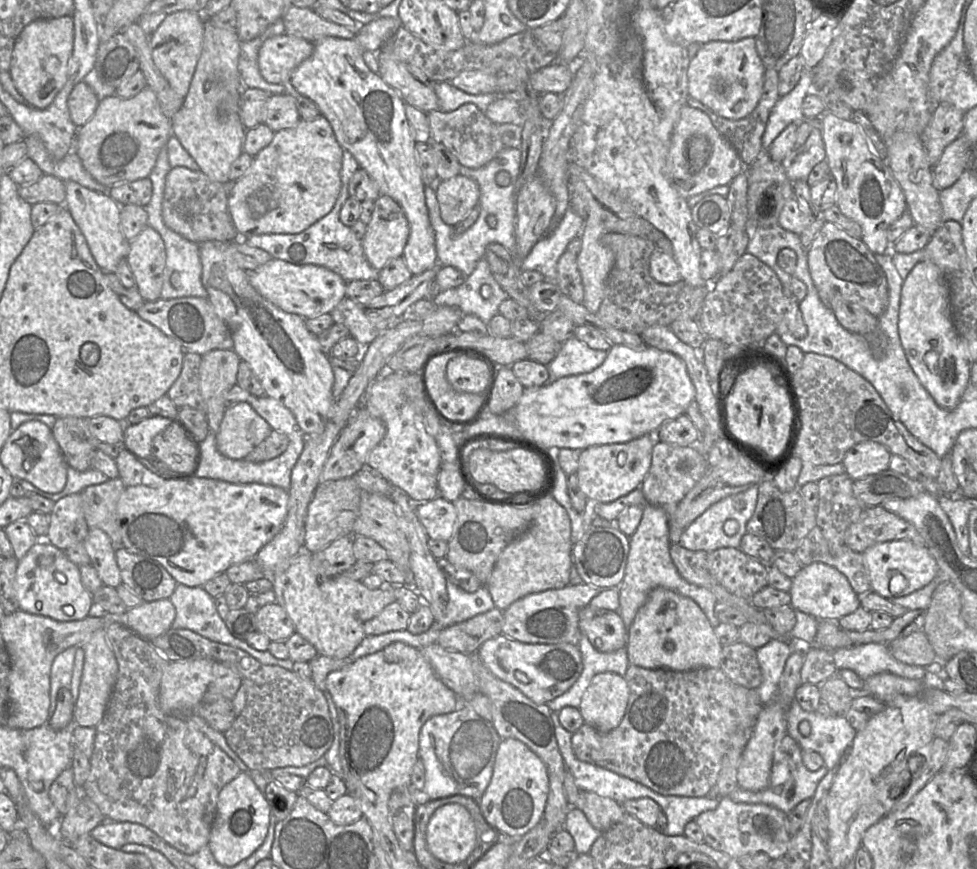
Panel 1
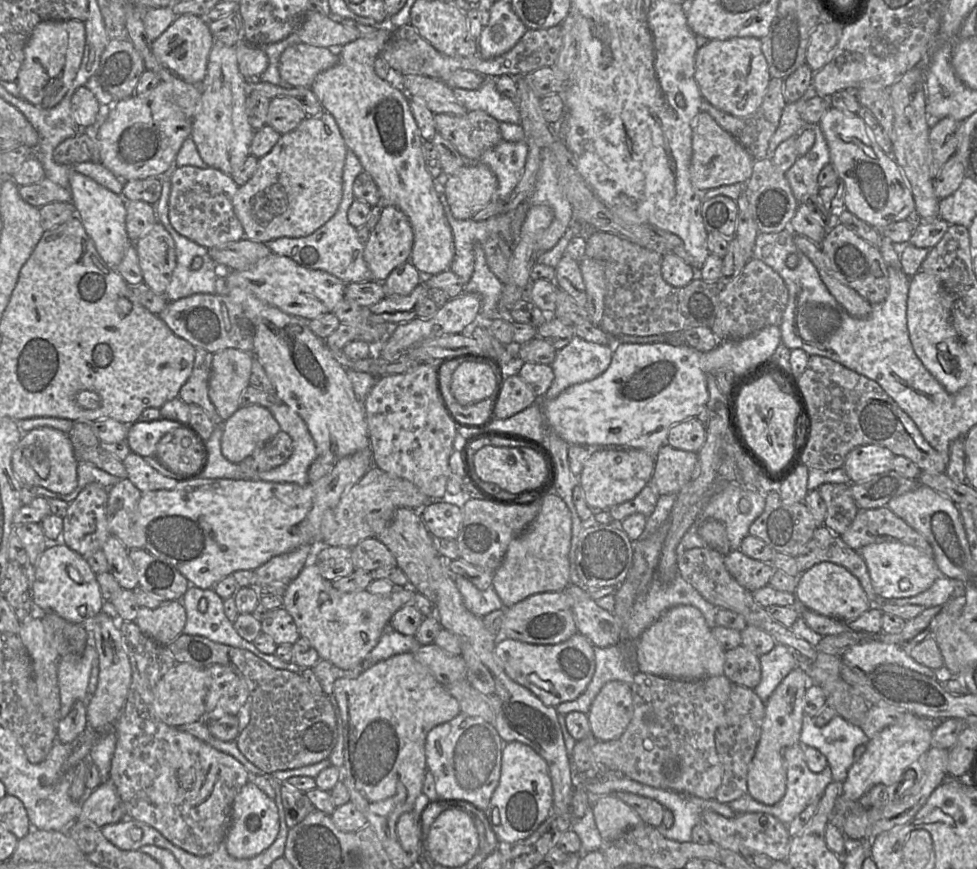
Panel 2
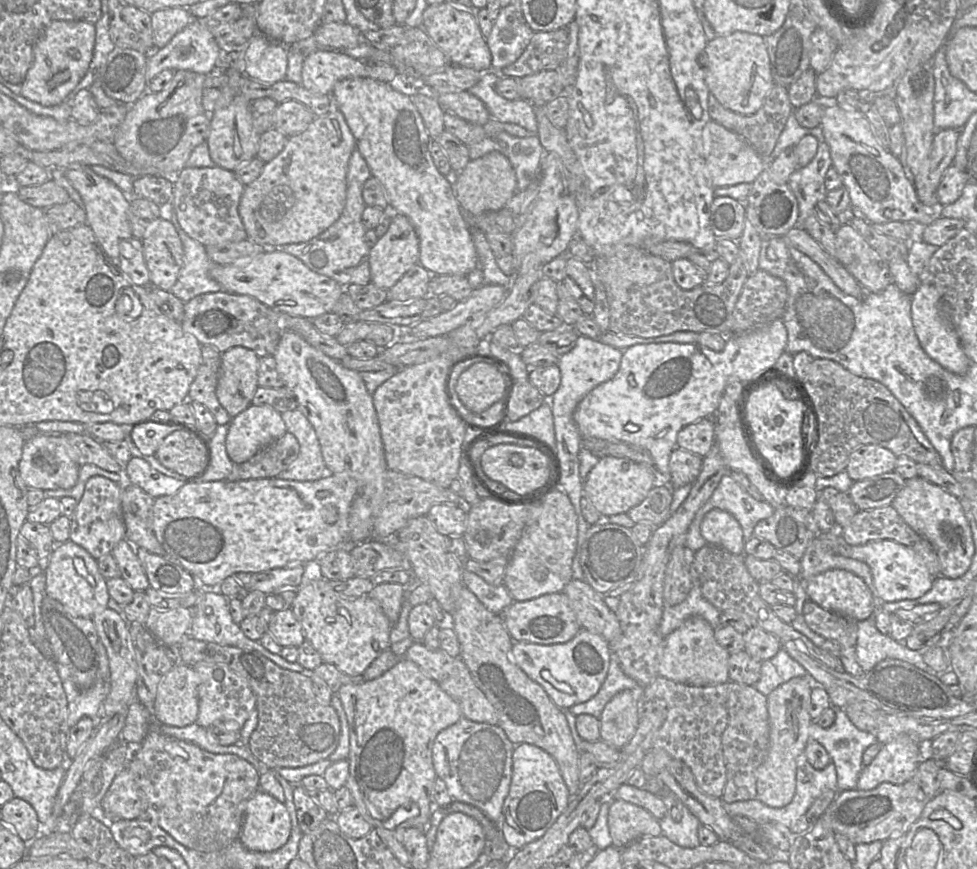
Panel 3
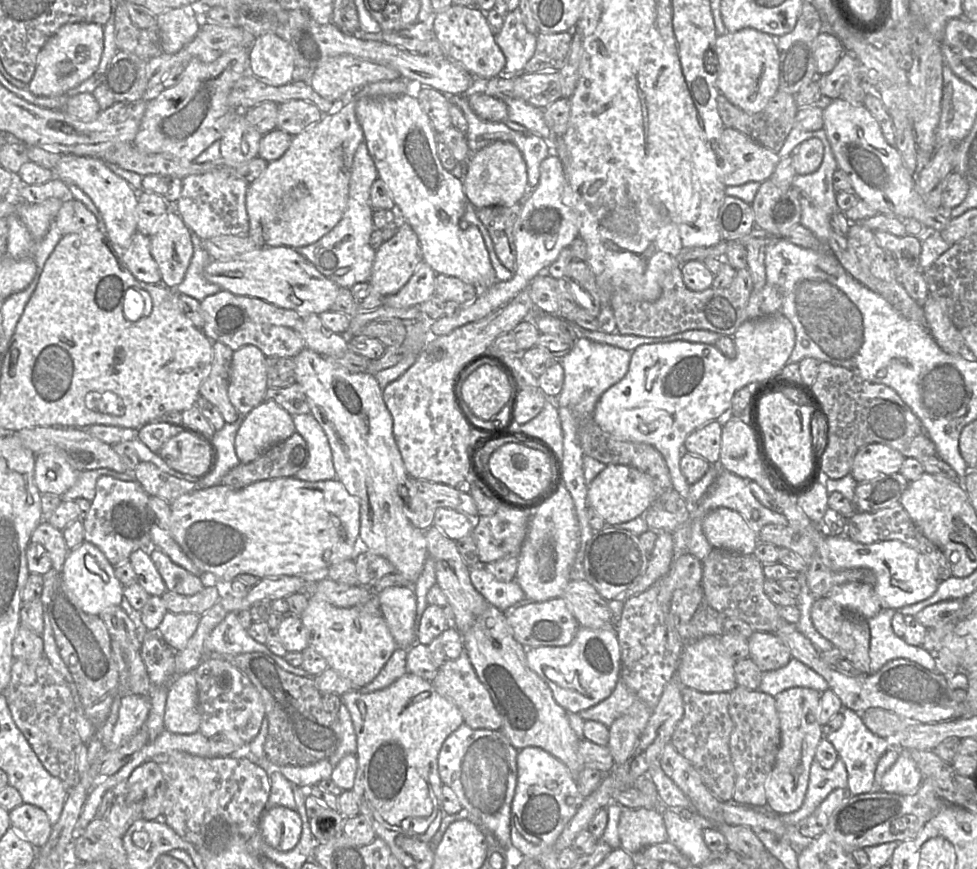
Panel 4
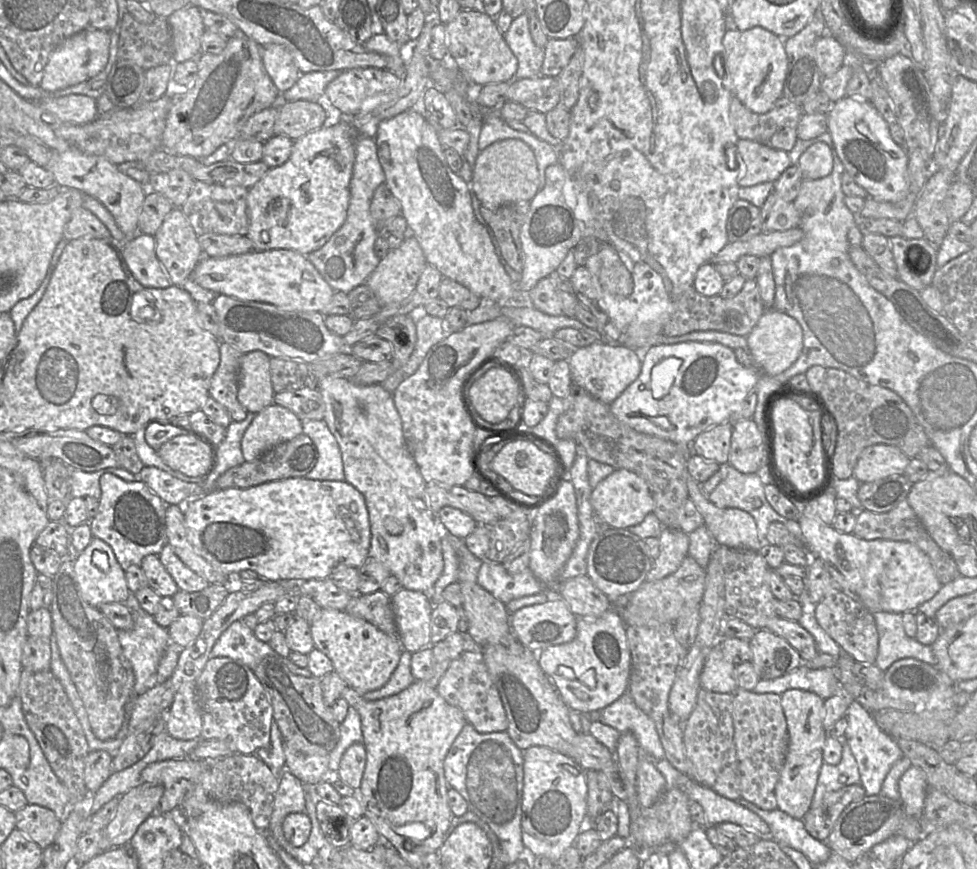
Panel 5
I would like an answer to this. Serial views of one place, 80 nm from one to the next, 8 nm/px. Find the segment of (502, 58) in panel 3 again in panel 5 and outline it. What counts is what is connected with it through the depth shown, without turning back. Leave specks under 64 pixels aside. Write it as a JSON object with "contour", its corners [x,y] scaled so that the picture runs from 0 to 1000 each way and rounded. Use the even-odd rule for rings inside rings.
{"contour":[[[536,15],[526,21],[521,33],[515,40],[530,69],[527,90],[545,90],[554,86],[557,56],[546,46],[540,17]]]}

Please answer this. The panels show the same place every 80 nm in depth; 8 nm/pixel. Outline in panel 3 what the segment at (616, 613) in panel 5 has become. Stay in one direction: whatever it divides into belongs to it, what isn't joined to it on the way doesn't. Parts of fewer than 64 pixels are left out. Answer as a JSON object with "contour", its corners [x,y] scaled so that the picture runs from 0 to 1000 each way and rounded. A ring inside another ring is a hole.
{"contour":[[[594,724],[588,734],[574,741],[554,742],[526,738],[524,755],[527,763],[542,781],[556,791],[572,815],[581,817],[602,807],[614,794],[623,770],[625,742],[615,732]]]}

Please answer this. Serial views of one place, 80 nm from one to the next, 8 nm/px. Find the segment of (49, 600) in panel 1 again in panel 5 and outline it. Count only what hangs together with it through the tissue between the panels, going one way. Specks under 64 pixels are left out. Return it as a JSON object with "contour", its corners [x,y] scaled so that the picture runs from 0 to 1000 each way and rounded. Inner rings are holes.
{"contour":[[[95,618],[87,633],[80,638],[76,649],[77,661],[87,690],[96,699],[106,694],[127,694],[134,685],[128,656],[122,649],[116,632],[101,619]]]}

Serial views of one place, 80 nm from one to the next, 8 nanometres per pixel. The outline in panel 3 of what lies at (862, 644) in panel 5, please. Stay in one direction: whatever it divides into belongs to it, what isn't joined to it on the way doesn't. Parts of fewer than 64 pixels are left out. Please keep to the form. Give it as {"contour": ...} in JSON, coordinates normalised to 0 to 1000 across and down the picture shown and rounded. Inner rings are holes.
{"contour":[[[826,690],[822,708],[827,722],[844,735],[857,738],[861,743],[859,757],[864,772],[873,778],[881,778],[884,771],[876,756],[878,716],[866,709],[847,703],[837,695]]]}

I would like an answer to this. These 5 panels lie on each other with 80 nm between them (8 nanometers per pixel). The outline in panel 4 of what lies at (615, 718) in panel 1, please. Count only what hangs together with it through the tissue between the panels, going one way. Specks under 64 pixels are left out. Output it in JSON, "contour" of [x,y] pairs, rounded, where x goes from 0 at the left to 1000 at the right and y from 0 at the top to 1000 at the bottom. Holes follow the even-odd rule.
{"contour":[[[651,806],[640,822],[633,825],[622,838],[622,861],[629,880],[640,878],[647,869],[667,817],[656,806]]]}

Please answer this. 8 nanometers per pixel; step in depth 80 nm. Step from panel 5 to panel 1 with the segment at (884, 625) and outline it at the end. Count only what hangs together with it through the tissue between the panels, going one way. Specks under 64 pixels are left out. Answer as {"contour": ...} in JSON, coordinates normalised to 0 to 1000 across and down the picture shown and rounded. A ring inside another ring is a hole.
{"contour":[[[887,740],[853,749],[858,771],[870,770],[882,783],[896,776],[909,773],[928,781],[946,781],[949,769],[934,766],[917,759],[909,741]]]}

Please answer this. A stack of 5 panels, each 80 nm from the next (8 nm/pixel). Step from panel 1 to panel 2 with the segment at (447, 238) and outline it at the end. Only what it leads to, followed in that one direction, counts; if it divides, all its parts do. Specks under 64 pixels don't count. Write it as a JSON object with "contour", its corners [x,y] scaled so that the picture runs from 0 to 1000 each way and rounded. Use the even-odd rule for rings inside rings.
{"contour":[[[513,161],[487,185],[498,190],[507,200],[509,205],[507,229],[519,227],[528,216],[535,204],[539,178],[538,161],[531,163]],[[451,221],[451,232],[463,264],[465,276],[465,297],[461,311],[477,327],[485,312],[486,282],[494,280],[502,270],[511,269],[520,280],[525,281],[523,265],[524,250],[521,245],[504,249],[497,253],[469,253],[464,250]]]}

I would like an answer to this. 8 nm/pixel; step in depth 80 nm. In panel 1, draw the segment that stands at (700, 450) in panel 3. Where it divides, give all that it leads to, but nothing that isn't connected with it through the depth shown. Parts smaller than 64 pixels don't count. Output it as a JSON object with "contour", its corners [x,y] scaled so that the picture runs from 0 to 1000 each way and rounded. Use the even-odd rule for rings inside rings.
{"contour":[[[701,476],[680,486],[671,496],[672,507],[693,513],[712,512],[716,504],[718,498]]]}

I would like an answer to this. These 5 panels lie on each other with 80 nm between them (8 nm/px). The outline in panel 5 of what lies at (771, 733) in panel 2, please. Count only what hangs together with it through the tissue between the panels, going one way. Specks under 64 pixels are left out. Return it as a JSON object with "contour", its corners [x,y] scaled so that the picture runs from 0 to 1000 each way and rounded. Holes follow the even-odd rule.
{"contour":[[[809,793],[799,799],[799,811],[806,831],[807,864],[793,904],[795,931],[814,942],[822,942],[829,931],[842,876],[846,841],[842,837],[843,806],[828,795]]]}

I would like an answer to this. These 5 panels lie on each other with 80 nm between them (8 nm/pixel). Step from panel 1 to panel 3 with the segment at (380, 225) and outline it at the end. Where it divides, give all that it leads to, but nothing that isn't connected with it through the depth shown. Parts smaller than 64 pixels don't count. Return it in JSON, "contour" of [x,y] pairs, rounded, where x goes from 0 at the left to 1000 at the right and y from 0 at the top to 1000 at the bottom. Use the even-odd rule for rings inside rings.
{"contour":[[[402,244],[396,267],[379,285],[380,326],[398,334],[428,300],[429,274],[422,257]]]}

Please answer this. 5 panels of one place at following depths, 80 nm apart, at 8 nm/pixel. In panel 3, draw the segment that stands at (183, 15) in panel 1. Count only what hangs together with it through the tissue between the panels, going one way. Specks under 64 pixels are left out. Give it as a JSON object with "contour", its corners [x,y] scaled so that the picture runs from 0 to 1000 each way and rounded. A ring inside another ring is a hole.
{"contour":[[[200,22],[182,37],[167,55],[160,55],[153,61],[149,76],[150,96],[168,81],[191,81],[213,86],[227,71],[229,61],[224,55],[212,23]]]}

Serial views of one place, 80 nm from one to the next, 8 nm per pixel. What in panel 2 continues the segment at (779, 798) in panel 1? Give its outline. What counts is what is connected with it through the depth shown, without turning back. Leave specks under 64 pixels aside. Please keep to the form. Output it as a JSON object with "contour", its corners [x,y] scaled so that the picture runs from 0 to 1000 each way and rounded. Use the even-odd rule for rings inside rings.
{"contour":[[[815,855],[801,865],[802,879],[805,883],[805,911],[802,917],[792,926],[783,926],[774,922],[766,913],[759,917],[744,924],[744,926],[753,936],[785,936],[797,942],[803,949],[808,948],[817,937],[819,937],[827,925],[835,918],[840,917],[844,907],[853,899],[851,884],[846,880],[840,888],[831,888],[823,870],[823,860]]]}

